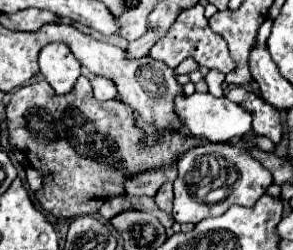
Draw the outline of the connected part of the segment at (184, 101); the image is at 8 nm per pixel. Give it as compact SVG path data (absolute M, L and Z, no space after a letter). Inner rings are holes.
M193 93L193 95L175 95L173 99L175 115L179 117L181 125L195 137L203 137L213 143L239 139L241 135L251 131L251 115L229 101L227 97L213 97L211 93Z

